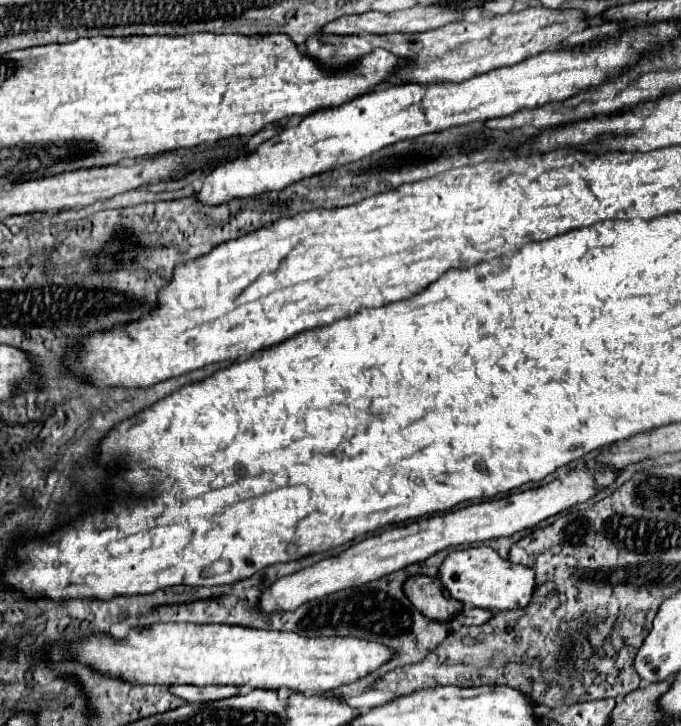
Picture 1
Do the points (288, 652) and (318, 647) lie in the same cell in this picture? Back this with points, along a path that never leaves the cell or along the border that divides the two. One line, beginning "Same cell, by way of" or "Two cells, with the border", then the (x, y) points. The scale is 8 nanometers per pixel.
Same cell, by way of (302, 652)

